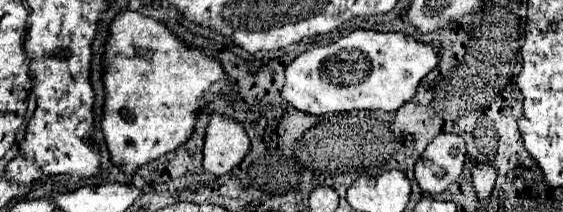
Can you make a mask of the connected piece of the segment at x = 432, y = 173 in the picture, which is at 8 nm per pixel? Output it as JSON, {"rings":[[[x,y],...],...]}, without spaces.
{"rings":[[[438,135],[416,161],[414,177],[422,191],[436,195],[460,177],[464,161],[466,147],[460,135]]]}

